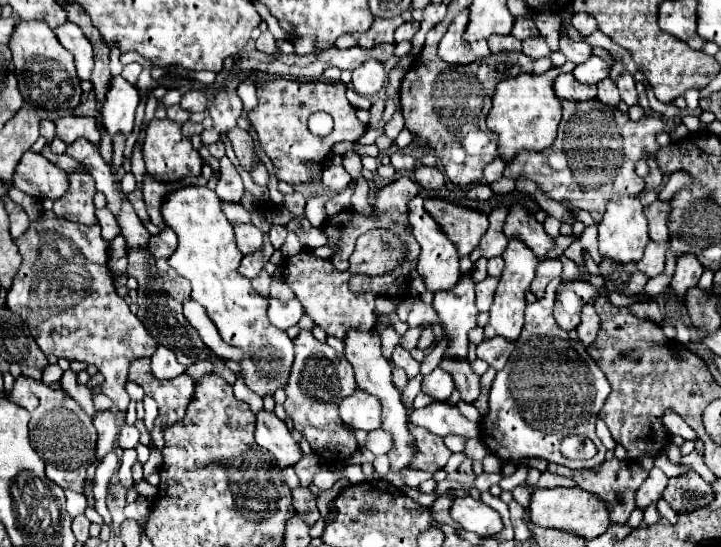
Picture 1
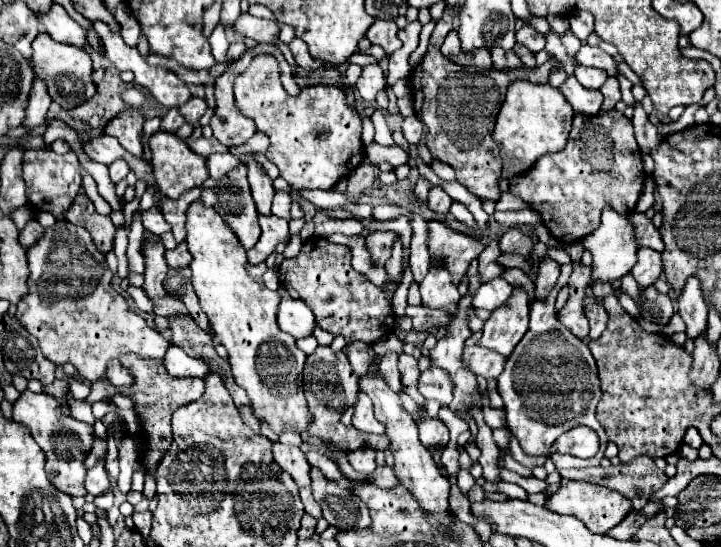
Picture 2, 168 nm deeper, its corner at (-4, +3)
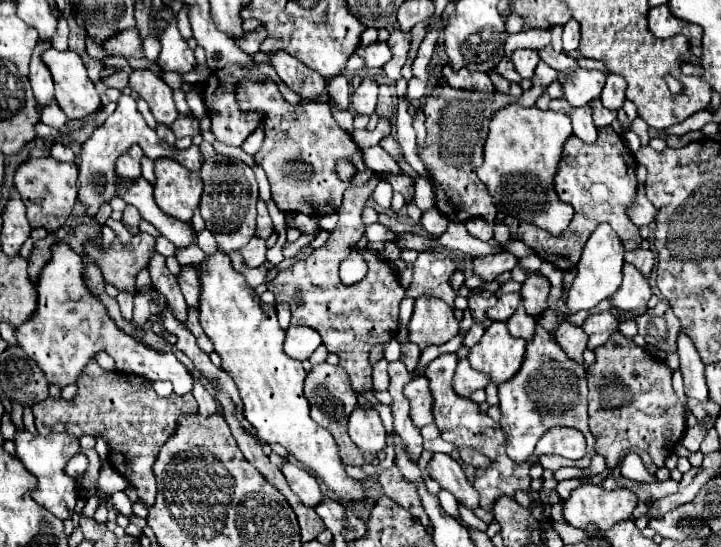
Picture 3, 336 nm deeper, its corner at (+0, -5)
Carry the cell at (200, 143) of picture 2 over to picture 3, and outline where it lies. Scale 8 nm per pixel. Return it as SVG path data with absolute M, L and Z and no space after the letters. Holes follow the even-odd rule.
M123 94L117 102L117 110L83 144L83 152L81 152L83 160L79 164L79 200L87 206L89 216L95 216L99 206L115 196L115 160L123 152L127 152L127 148L131 148L131 144L139 144L143 150L147 150L147 156L151 160L157 160L157 158L165 156L165 158L175 158L179 164L183 164L191 172L199 172L199 168L201 168L203 154L201 154L199 146L193 144L187 150L177 150L175 146L169 146L165 140L159 140L155 130L147 126L141 112L137 110L135 98L129 96L129 94Z

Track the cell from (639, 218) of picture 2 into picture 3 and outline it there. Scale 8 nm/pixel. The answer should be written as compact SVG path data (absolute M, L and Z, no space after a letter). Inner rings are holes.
M637 248L637 250L631 250L625 254L625 262L635 264L645 276L649 276L655 266L655 252L645 250L645 248Z

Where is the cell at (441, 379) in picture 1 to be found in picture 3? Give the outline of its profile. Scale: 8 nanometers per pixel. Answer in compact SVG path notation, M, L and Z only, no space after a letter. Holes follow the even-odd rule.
M415 376L405 386L405 396L411 402L411 418L421 428L433 422L433 396L429 390L429 380L425 376Z

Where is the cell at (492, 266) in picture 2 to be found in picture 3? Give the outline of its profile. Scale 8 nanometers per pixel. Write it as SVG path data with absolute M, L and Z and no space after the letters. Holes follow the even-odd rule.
M477 288L477 290L473 290L473 294L471 294L467 300L469 300L469 310L471 310L473 318L475 318L477 322L481 322L481 324L487 328L491 322L485 320L485 310L491 308L491 306L497 302L497 294L493 292L489 298L485 298L483 292L485 292L485 290Z

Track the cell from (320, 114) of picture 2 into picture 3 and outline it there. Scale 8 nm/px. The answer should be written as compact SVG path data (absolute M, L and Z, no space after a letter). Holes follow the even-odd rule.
M243 78L237 84L235 100L243 111L261 110L263 112L263 130L265 142L255 154L255 162L265 170L271 194L279 210L315 214L331 214L339 210L343 192L351 186L365 184L371 178L371 170L363 164L361 148L357 146L355 160L355 140L351 134L343 132L335 122L327 102L319 100L301 100L299 106L291 106L279 94L279 88L273 80L247 80ZM347 158L355 166L355 176L351 180L341 180L337 174L337 160Z

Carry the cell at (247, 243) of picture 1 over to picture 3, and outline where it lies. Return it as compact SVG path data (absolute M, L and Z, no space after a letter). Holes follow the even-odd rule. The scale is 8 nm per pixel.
M217 156L213 162L205 162L201 166L201 178L205 182L205 190L201 196L201 214L205 226L211 230L223 252L237 252L239 248L247 246L247 242L255 236L255 202L259 196L255 174L245 162L237 158Z

